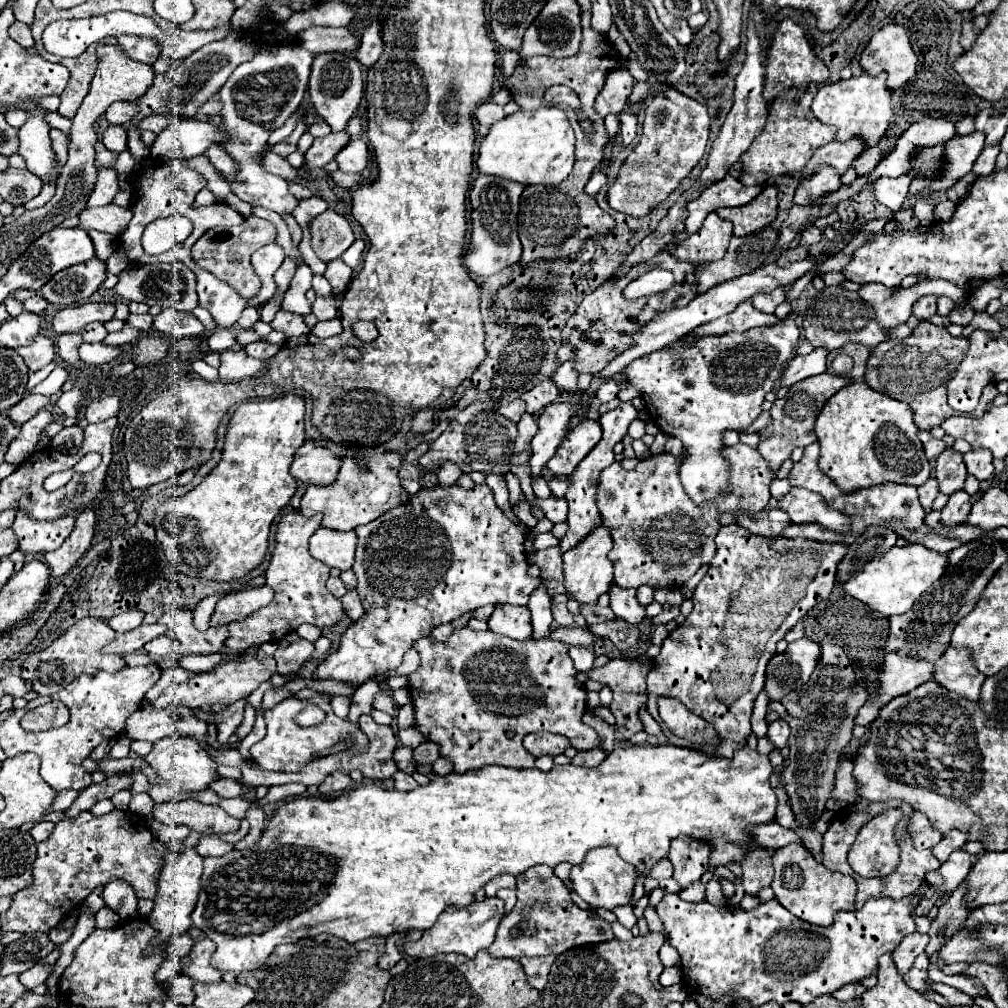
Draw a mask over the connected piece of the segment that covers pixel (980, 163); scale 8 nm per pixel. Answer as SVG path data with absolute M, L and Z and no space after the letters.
M993 144L993 146L985 146L983 148L983 152L979 154L979 158L977 158L977 162L975 162L975 166L973 166L973 174L975 176L985 176L987 172L993 172L993 168L995 168L995 158L997 158L997 154L999 154L999 144Z

